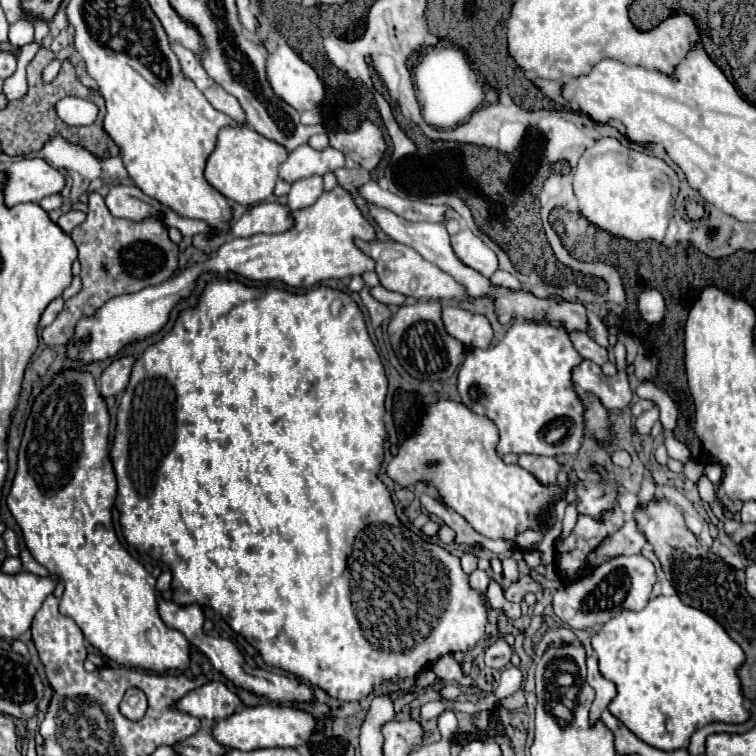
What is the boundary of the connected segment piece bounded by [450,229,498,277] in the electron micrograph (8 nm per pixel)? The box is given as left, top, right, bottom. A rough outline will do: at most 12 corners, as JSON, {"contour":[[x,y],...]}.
{"contour":[[470,229],[450,237],[454,253],[486,277],[496,253]]}

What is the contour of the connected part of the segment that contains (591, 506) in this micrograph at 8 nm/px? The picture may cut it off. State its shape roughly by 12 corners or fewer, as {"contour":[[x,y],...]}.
{"contour":[[438,399],[386,473],[432,483],[478,533],[554,529],[552,507],[596,517],[618,485],[540,481],[496,455],[498,429]]}

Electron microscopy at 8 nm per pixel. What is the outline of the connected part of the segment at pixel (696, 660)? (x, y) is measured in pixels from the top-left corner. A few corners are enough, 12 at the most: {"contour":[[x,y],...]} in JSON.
{"contour":[[678,595],[594,635],[608,711],[656,749],[746,723],[744,651]]}

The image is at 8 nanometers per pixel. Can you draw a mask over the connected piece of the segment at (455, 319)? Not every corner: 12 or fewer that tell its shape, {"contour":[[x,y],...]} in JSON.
{"contour":[[448,305],[446,331],[470,349],[488,349],[494,333],[484,315]]}

